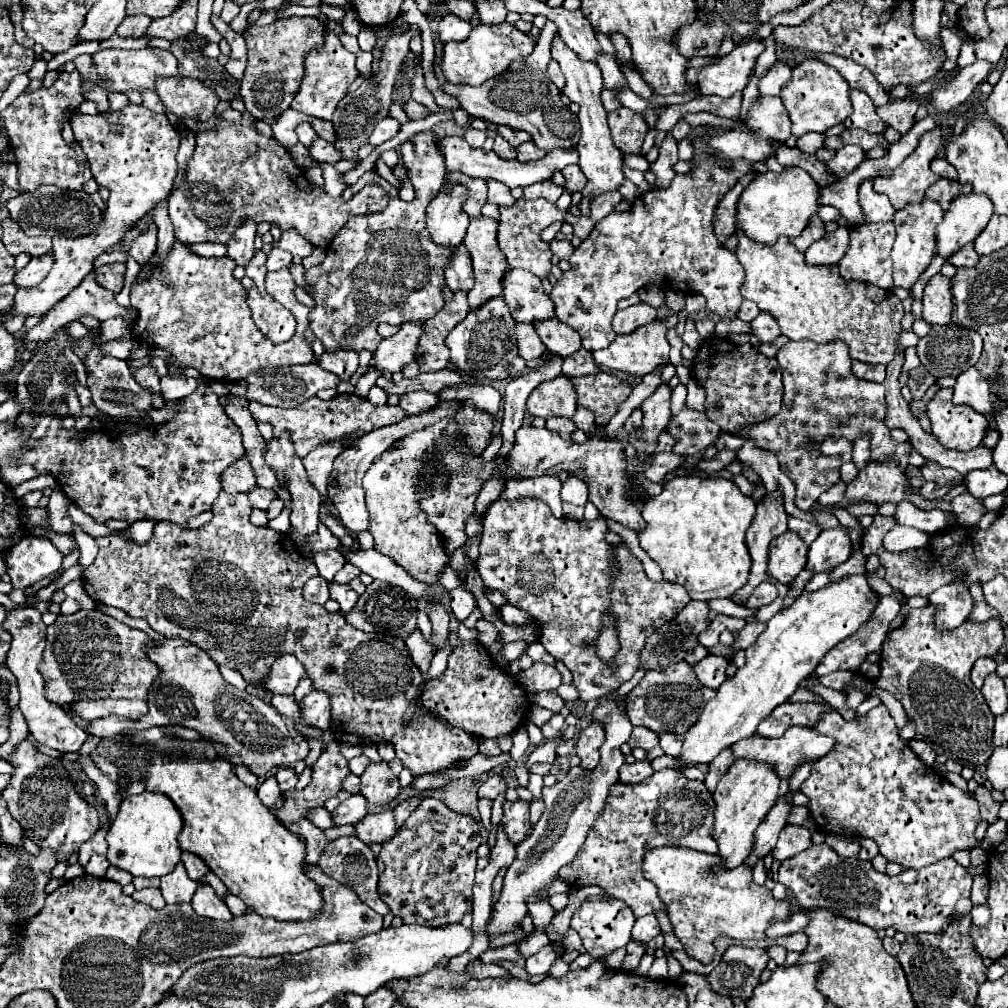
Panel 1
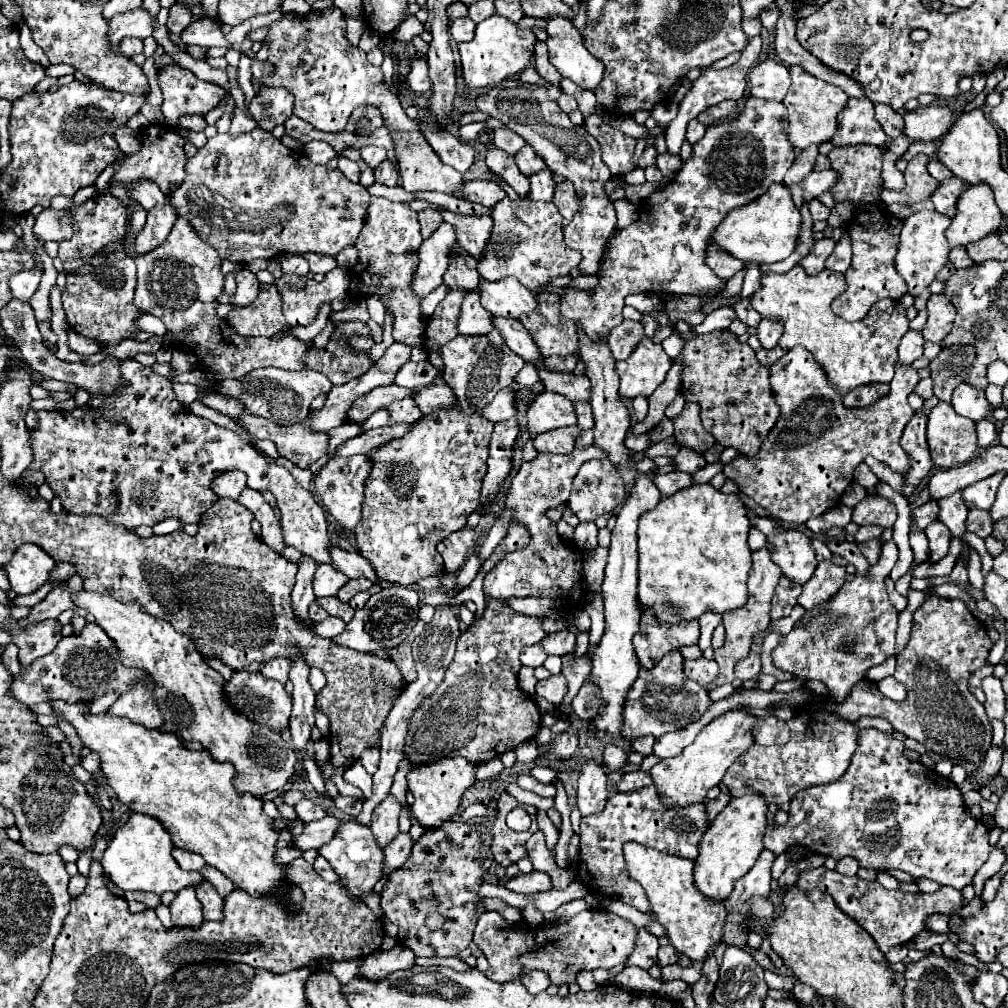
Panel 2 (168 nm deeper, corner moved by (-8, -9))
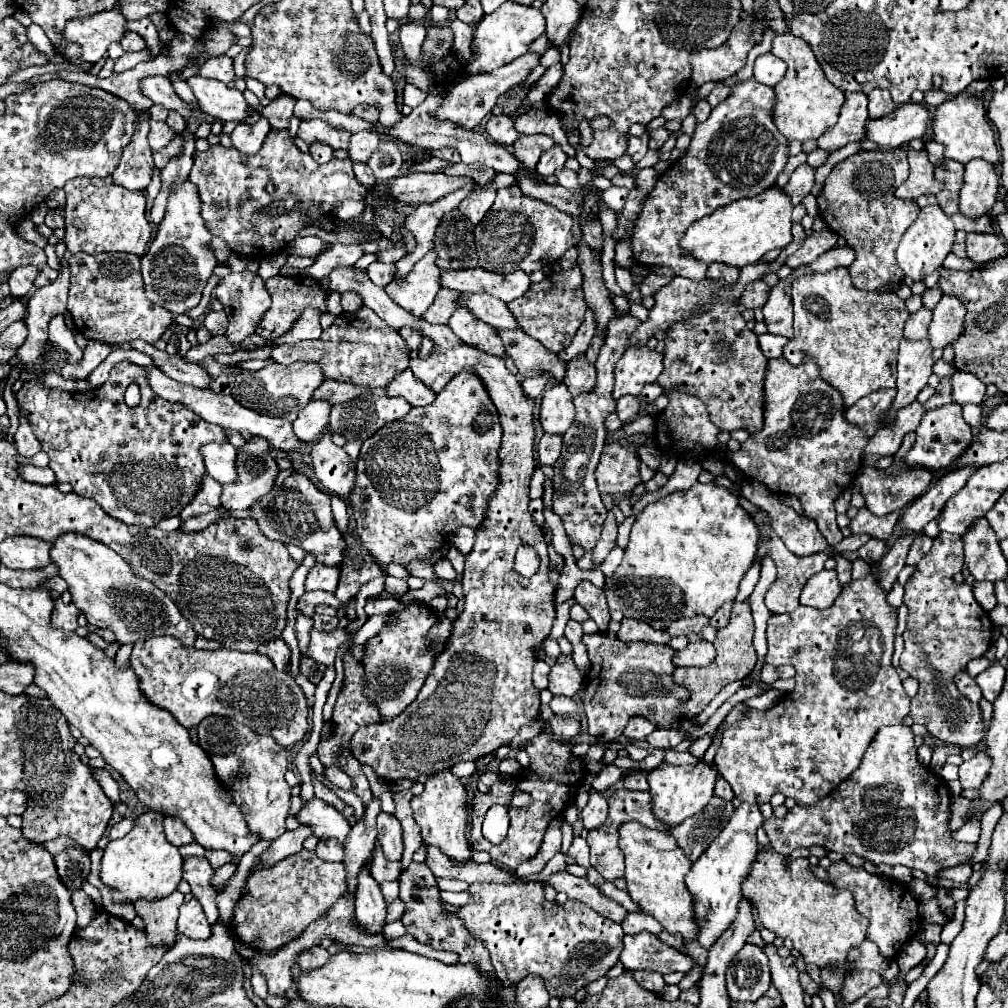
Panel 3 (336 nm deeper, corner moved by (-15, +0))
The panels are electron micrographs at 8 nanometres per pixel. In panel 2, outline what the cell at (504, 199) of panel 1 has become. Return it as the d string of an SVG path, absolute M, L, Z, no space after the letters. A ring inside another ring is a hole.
M470 180L464 184L464 192L468 192L468 200L490 208L506 198L506 192L492 180Z

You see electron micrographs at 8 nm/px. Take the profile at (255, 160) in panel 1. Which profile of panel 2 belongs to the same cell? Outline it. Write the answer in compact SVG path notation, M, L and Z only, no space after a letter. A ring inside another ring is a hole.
M256 126L252 132L244 132L244 134L238 134L238 136L216 134L214 138L208 138L206 146L202 146L198 150L198 154L186 162L186 178L184 178L182 186L176 192L172 192L170 200L172 200L172 206L178 212L178 216L188 218L190 226L198 232L200 240L210 244L220 254L222 260L230 260L230 262L236 262L236 264L250 264L256 258L276 258L280 254L300 254L300 252L318 252L318 254L338 256L344 248L354 246L354 242L356 242L356 238L362 230L366 210L368 210L366 190L360 184L350 182L340 170L328 170L326 166L312 164L300 150L290 150L290 148L282 146L278 138L274 138L270 132L262 130L260 126Z

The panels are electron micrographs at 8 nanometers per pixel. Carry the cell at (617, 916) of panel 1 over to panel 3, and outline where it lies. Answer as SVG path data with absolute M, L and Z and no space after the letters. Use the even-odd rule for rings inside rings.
M471 883L473 901L459 907L457 917L491 953L499 981L509 987L527 975L539 975L549 997L573 997L587 983L603 977L619 959L623 929L579 901L557 905L545 899L541 883Z

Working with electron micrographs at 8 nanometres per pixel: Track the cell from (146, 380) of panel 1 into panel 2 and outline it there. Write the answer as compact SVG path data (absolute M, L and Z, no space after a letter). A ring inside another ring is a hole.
M122 360L124 380L130 382L128 388L120 388L114 400L104 400L104 416L96 416L92 408L76 408L72 412L62 410L28 410L26 412L26 428L30 434L30 446L34 452L34 460L28 466L32 472L42 472L46 476L46 484L54 490L54 494L62 500L62 506L80 516L102 516L112 524L122 524L128 530L136 526L152 526L164 518L178 518L182 524L198 522L200 516L216 504L218 496L212 492L210 484L216 476L228 470L242 470L248 476L248 486L254 490L268 490L278 500L280 508L280 524L284 532L284 542L298 548L300 552L308 552L314 556L318 564L332 562L330 556L330 532L322 506L314 500L314 496L304 490L286 468L274 464L268 466L260 452L244 442L234 430L212 424L206 418L194 416L191 411L180 412L180 404L174 396L172 382L152 368L138 364L136 360Z

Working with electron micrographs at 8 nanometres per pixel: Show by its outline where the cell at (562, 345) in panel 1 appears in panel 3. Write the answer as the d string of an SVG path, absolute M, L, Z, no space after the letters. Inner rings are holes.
M579 267L561 269L559 273L547 275L541 283L531 283L529 291L523 297L507 303L507 307L513 313L517 325L527 335L531 335L539 343L543 343L549 351L559 353L573 341L579 325L583 323L587 303L583 299L581 285L583 285L583 273Z

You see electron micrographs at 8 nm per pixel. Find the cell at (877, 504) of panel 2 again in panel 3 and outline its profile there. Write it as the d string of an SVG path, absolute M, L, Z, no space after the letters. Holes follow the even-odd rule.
M863 507L863 509L859 509L857 517L851 521L849 529L853 535L869 535L869 537L879 539L879 541L889 541L889 537L895 531L897 521L899 521L899 513L877 517L877 515L871 515Z

